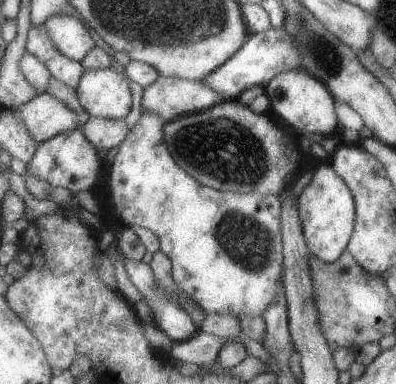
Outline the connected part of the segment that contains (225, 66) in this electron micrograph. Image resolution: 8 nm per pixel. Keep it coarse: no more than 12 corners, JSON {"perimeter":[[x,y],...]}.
{"perimeter":[[281,28],[248,35],[200,79],[224,99],[302,68]]}

